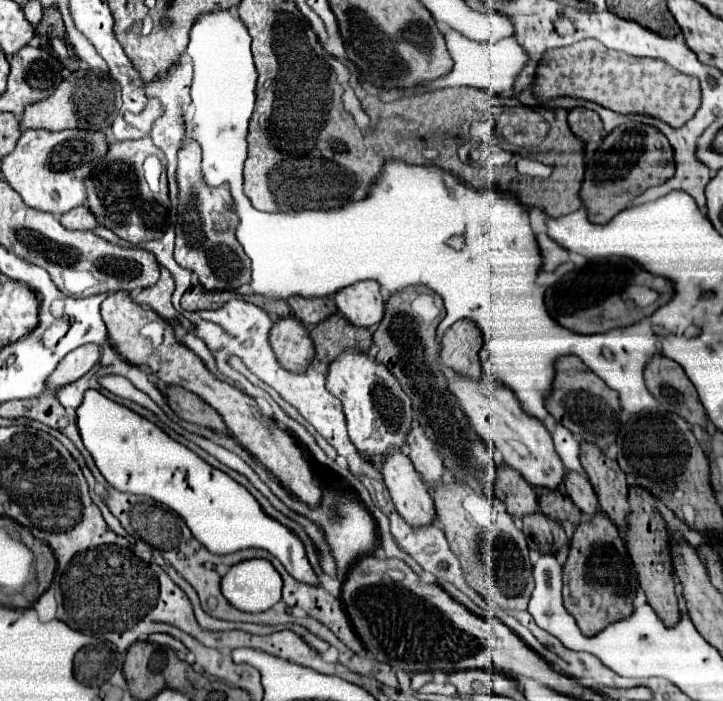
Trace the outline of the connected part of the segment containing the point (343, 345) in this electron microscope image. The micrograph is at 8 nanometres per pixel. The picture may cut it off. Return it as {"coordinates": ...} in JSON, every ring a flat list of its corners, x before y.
{"coordinates":[[334,313,330,319,318,323,310,331,310,337,316,347,316,359,322,363,330,363,332,359,336,359,336,355,350,347,368,351,372,345,370,329,354,327,340,313]]}

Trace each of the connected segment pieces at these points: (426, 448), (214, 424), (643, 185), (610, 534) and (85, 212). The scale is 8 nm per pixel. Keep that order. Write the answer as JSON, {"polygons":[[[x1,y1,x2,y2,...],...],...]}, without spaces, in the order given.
{"polygons":[[[414,423,412,429,408,431,406,437,406,445,408,445,408,455,416,467,416,471,422,475,424,481,428,481,428,485,436,485,442,479,442,457,438,455,438,451,434,451,434,443,430,443,426,439,426,431,422,431,420,423]],[[168,387,166,401,180,419,184,419,188,423,202,425,202,427,210,427,220,433,228,433,226,423,220,419,218,411,214,411,214,407,210,407,198,395,190,393,182,387]],[[630,121,608,133,598,151,588,159,582,183,582,203,592,223,608,223,616,213,626,209,632,199,652,185,662,185,674,175,674,149,668,139,652,125]],[[602,511,590,517,590,521,578,523,570,541,568,559,562,567,562,579,564,607,576,619,584,635,596,635,606,625,632,613,636,571,626,553,618,527]],[[80,205,76,207,74,211,68,211,60,217,60,223,66,227,66,229,82,229,82,231,88,231,88,229,94,229,98,227,98,221,94,219,94,213,86,207,86,205]]]}

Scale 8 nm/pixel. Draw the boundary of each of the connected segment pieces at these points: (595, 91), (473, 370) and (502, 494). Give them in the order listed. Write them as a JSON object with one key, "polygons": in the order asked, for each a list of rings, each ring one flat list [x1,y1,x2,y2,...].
{"polygons":[[[584,39,568,47,546,51,544,59,538,65,534,93,542,99,552,99,560,95,580,97,580,99,594,101,602,107,608,107,612,111,618,111,618,113,648,113,648,115,654,115,666,121,670,127,682,127,700,107,700,83,696,77,688,77,658,59,640,59,640,57,630,57,620,51,612,51,596,39]],[[470,319,456,321,450,329,446,329,442,337,442,359,456,373,468,375,472,379,482,377,480,365,480,349,482,349,482,331]],[[508,465,496,467,496,477,490,487,494,489,494,495,506,505,510,515,524,517,538,511,538,491]]]}

